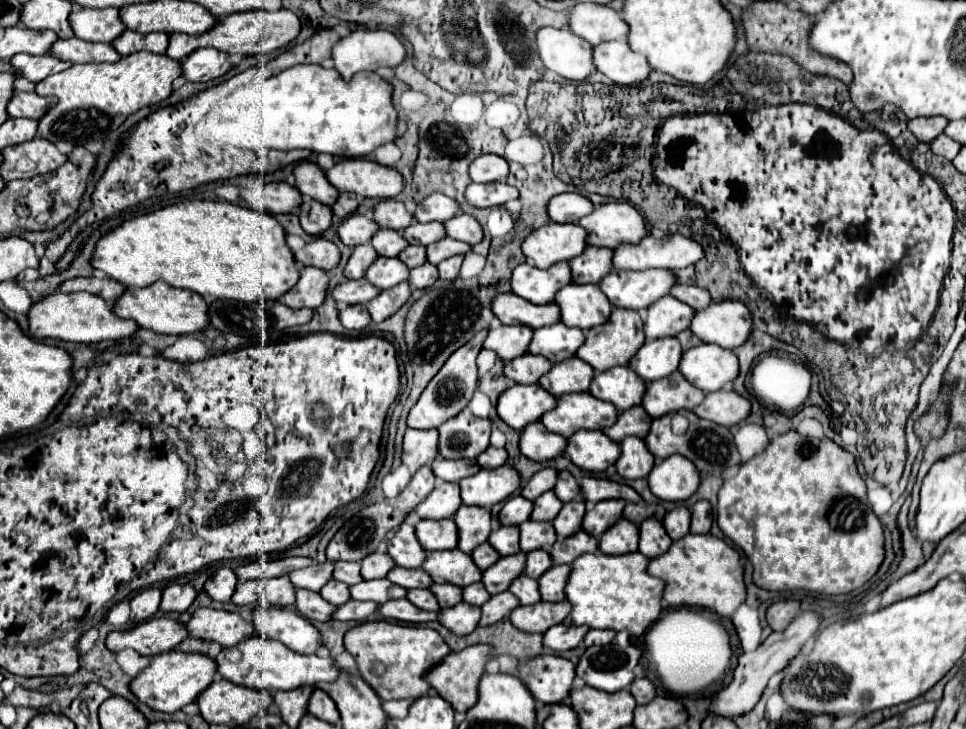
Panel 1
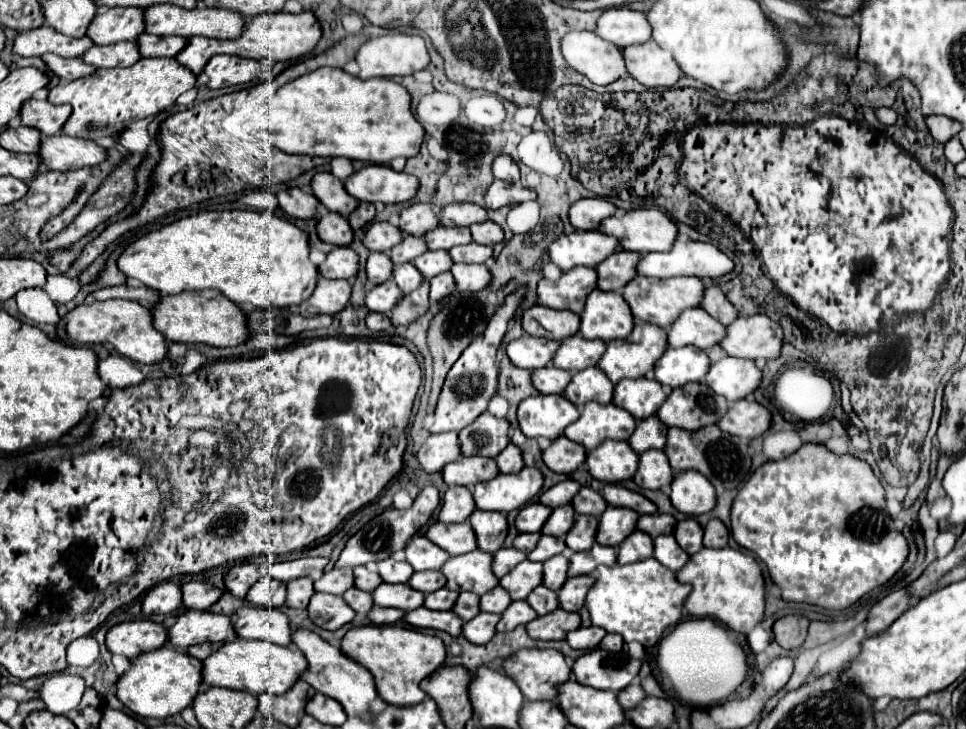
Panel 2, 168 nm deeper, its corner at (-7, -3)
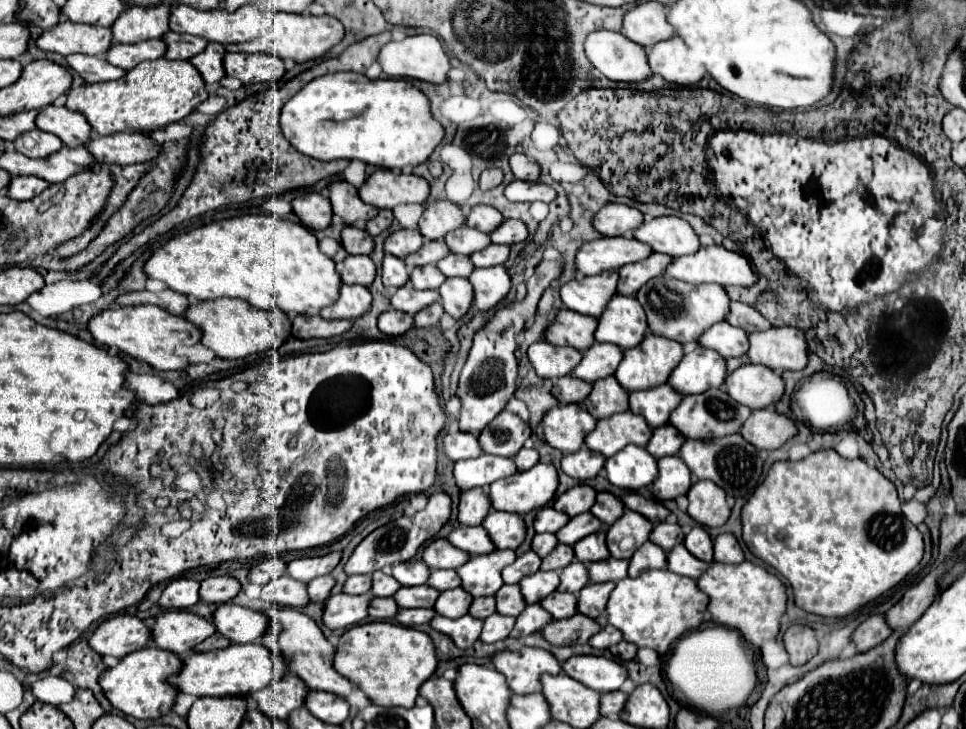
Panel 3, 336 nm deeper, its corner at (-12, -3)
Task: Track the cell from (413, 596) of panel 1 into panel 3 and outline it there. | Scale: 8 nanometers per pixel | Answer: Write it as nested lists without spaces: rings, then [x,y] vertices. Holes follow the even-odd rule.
[[[461,587],[449,589],[439,595],[439,599],[435,603],[435,611],[449,619],[457,619],[457,617],[467,615],[471,603],[473,603],[473,597],[469,593],[465,593]]]

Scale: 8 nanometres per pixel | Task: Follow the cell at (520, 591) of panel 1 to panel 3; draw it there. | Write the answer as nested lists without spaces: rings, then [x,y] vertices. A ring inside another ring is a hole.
[[[555,591],[555,595],[543,599],[541,605],[553,615],[553,619],[567,619],[577,613],[577,595]]]

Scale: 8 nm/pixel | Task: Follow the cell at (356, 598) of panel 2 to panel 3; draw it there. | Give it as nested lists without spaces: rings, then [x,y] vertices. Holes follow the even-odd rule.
[[[375,597],[373,603],[369,605],[371,619],[393,619],[397,613],[399,613],[399,605],[391,597],[387,597],[387,599]]]

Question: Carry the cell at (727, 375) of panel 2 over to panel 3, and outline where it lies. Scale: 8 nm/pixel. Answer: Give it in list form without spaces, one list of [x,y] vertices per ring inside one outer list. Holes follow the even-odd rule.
[[[743,365],[729,373],[725,379],[725,391],[749,409],[765,409],[781,401],[785,383],[779,373],[765,365]]]

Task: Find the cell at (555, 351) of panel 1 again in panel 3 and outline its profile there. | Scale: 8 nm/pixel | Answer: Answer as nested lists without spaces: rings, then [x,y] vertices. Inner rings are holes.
[[[595,341],[591,345],[591,349],[587,349],[583,353],[583,359],[575,367],[573,375],[587,381],[587,383],[595,383],[599,379],[615,375],[621,359],[623,359],[621,347],[611,345],[611,343],[597,343]]]

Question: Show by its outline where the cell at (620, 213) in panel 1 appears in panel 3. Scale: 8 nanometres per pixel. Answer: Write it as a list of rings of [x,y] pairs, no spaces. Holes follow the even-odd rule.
[[[657,217],[653,221],[645,221],[637,231],[633,231],[633,237],[641,243],[649,243],[653,251],[667,253],[671,257],[697,253],[701,247],[691,225],[679,217]]]

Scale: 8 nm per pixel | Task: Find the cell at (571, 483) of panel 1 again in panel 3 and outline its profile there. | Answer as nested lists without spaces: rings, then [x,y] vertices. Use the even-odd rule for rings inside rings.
[[[605,491],[605,493],[597,493],[597,501],[595,501],[591,513],[597,519],[601,519],[603,523],[613,525],[613,521],[617,521],[625,513],[625,505],[619,497]]]

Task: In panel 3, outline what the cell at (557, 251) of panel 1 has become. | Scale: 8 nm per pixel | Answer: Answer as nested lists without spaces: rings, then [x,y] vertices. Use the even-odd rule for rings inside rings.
[[[601,237],[585,243],[577,253],[577,269],[585,275],[617,271],[623,265],[647,259],[653,249],[637,239]]]

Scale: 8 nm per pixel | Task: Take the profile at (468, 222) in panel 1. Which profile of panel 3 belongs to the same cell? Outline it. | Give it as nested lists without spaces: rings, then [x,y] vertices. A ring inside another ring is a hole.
[[[509,219],[509,221],[503,221],[503,225],[493,231],[491,235],[491,241],[493,243],[521,243],[527,239],[527,225],[521,221],[521,219]]]

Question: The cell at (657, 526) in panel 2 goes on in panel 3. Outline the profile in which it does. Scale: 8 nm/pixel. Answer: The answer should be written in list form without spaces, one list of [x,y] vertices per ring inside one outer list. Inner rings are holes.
[[[657,523],[651,533],[651,543],[659,545],[665,551],[671,551],[675,545],[683,543],[683,531],[677,523]]]

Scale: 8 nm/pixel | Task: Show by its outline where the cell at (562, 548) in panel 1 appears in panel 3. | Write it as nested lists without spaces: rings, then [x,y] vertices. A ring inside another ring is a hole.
[[[605,559],[601,563],[591,563],[589,565],[589,577],[593,583],[603,583],[603,581],[621,581],[627,577],[627,567],[629,567],[629,561],[625,559]]]

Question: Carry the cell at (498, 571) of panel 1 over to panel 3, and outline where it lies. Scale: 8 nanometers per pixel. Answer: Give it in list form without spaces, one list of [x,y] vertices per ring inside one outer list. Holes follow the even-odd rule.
[[[537,571],[525,577],[519,585],[527,603],[539,603],[545,597],[549,597],[553,591],[557,591],[559,575],[557,571]]]

